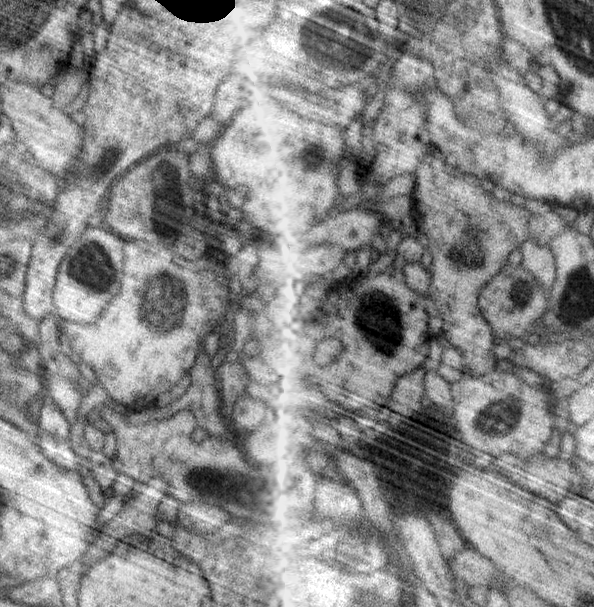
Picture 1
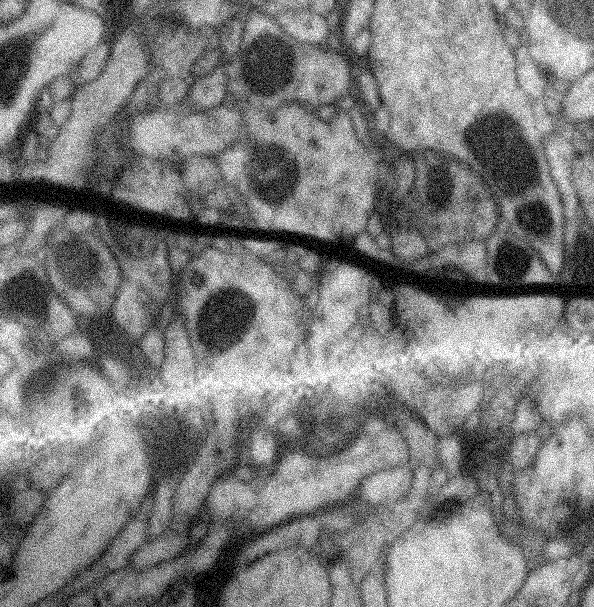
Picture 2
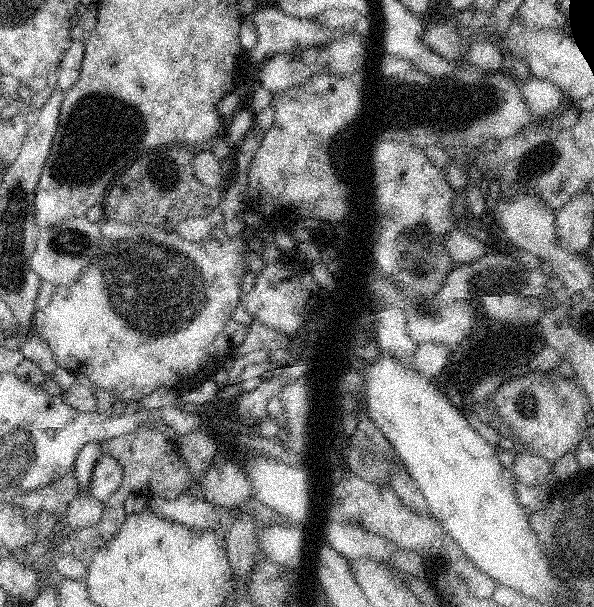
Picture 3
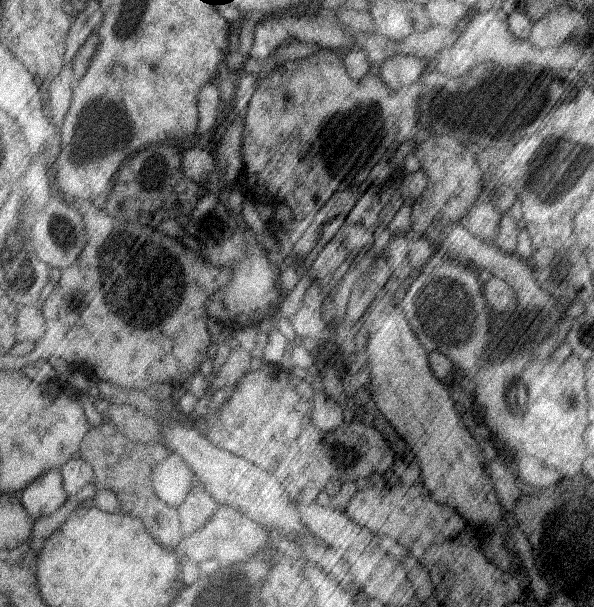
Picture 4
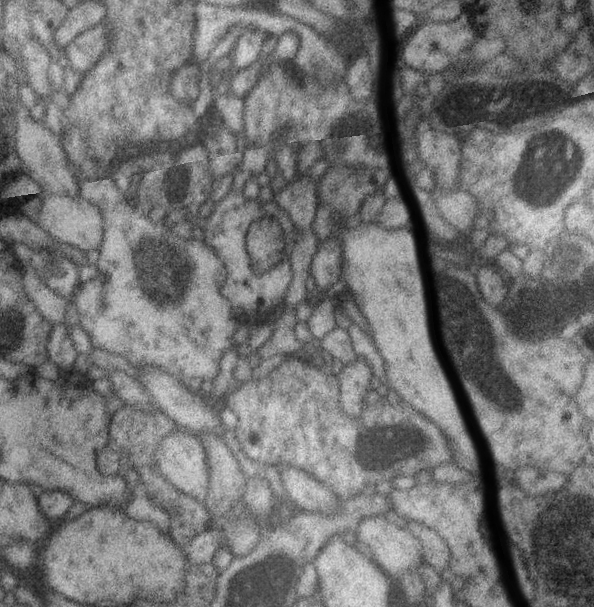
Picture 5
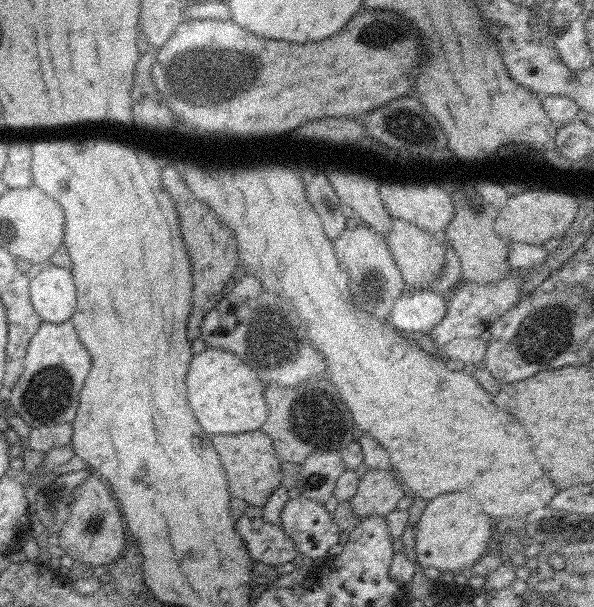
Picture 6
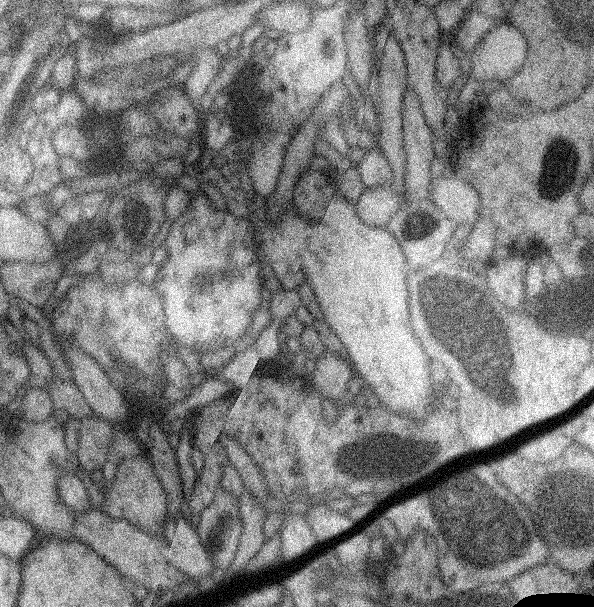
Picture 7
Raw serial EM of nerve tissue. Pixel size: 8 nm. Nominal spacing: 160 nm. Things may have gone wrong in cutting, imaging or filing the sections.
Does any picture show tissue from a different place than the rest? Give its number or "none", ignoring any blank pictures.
6

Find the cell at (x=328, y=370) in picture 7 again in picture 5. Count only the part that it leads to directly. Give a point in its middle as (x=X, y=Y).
(x=355, y=380)

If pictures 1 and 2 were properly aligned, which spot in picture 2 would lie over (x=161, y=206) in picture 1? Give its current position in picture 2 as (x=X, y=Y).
(x=439, y=210)

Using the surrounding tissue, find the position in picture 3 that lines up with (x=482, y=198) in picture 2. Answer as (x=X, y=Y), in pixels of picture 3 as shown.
(x=115, y=189)

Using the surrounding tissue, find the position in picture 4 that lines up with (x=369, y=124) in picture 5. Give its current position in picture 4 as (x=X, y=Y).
(x=362, y=125)

